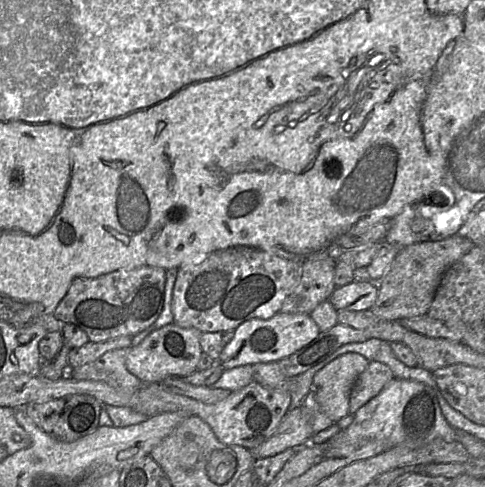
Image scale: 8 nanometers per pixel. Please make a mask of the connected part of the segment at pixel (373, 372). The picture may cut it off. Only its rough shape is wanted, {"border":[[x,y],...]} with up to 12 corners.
{"border":[[370,361],[351,389],[353,415],[393,378],[387,365]]}

